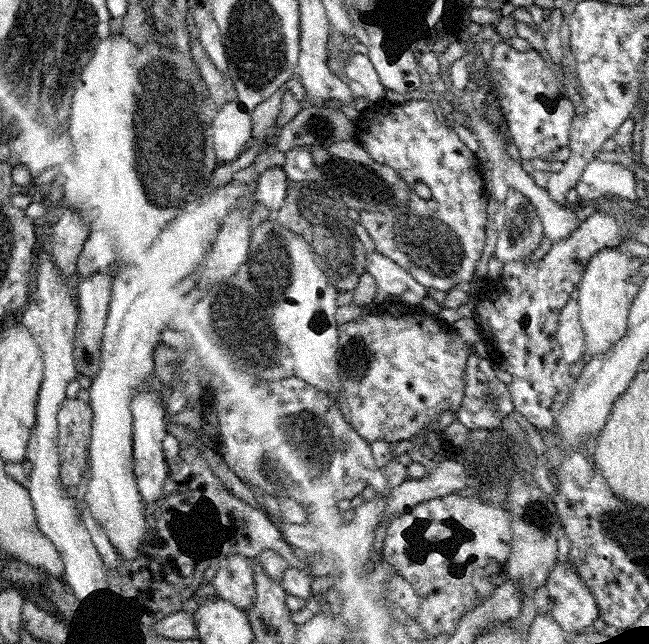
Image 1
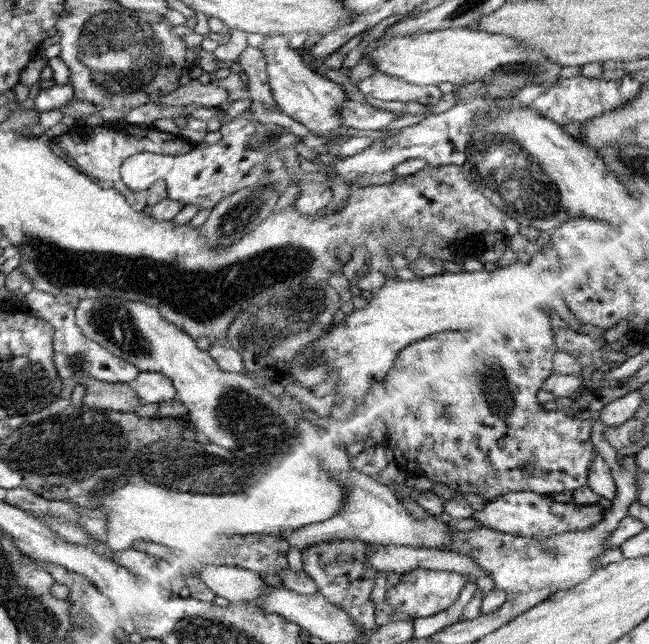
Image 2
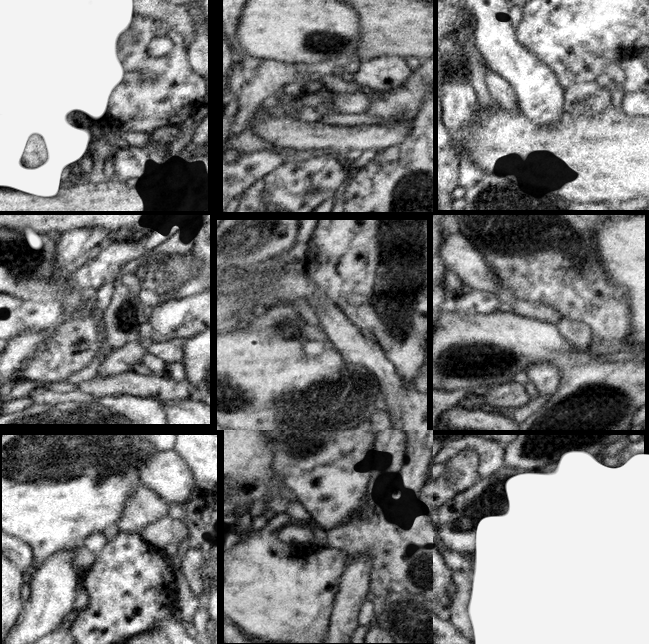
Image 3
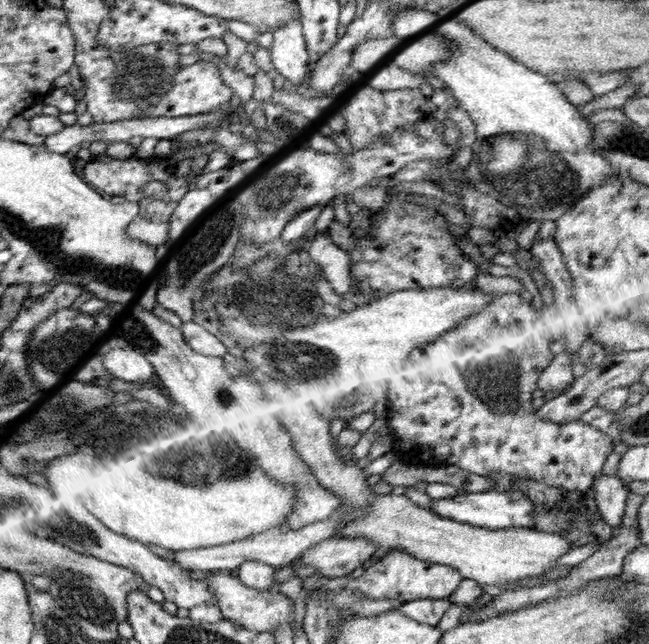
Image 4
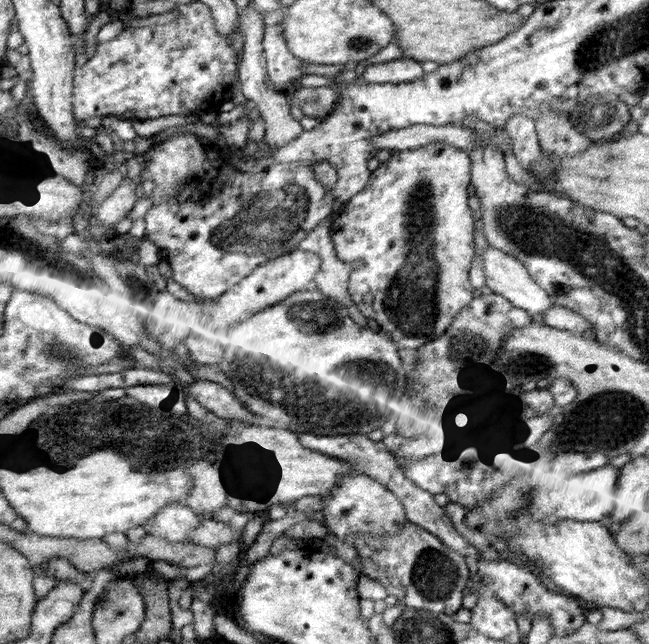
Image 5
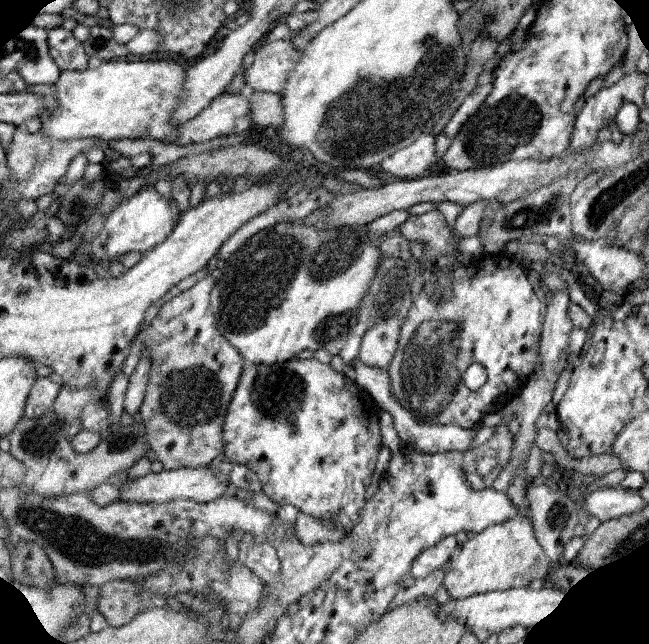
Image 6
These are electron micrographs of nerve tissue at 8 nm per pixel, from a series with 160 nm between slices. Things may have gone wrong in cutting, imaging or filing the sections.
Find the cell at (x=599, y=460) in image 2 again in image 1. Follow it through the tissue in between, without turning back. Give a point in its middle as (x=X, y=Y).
(x=180, y=626)

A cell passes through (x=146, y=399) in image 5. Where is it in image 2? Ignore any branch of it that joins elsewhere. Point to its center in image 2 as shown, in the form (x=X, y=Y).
(x=152, y=389)

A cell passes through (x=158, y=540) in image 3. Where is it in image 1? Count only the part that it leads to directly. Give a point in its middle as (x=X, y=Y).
(x=94, y=293)

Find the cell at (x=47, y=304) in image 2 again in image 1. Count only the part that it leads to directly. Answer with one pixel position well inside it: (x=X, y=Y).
(x=258, y=19)

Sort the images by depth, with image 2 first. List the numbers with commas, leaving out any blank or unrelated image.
2, 4, 1, 6, 5, 3

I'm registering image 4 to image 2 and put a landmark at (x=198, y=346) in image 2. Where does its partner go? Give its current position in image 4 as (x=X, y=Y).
(x=180, y=325)

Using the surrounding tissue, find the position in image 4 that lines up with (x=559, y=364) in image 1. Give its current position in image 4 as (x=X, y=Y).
(x=416, y=88)

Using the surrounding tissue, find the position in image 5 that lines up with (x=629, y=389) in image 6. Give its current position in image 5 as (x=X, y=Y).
(x=139, y=67)

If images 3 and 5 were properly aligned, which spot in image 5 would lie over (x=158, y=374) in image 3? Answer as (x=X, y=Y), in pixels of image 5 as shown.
(x=182, y=374)

